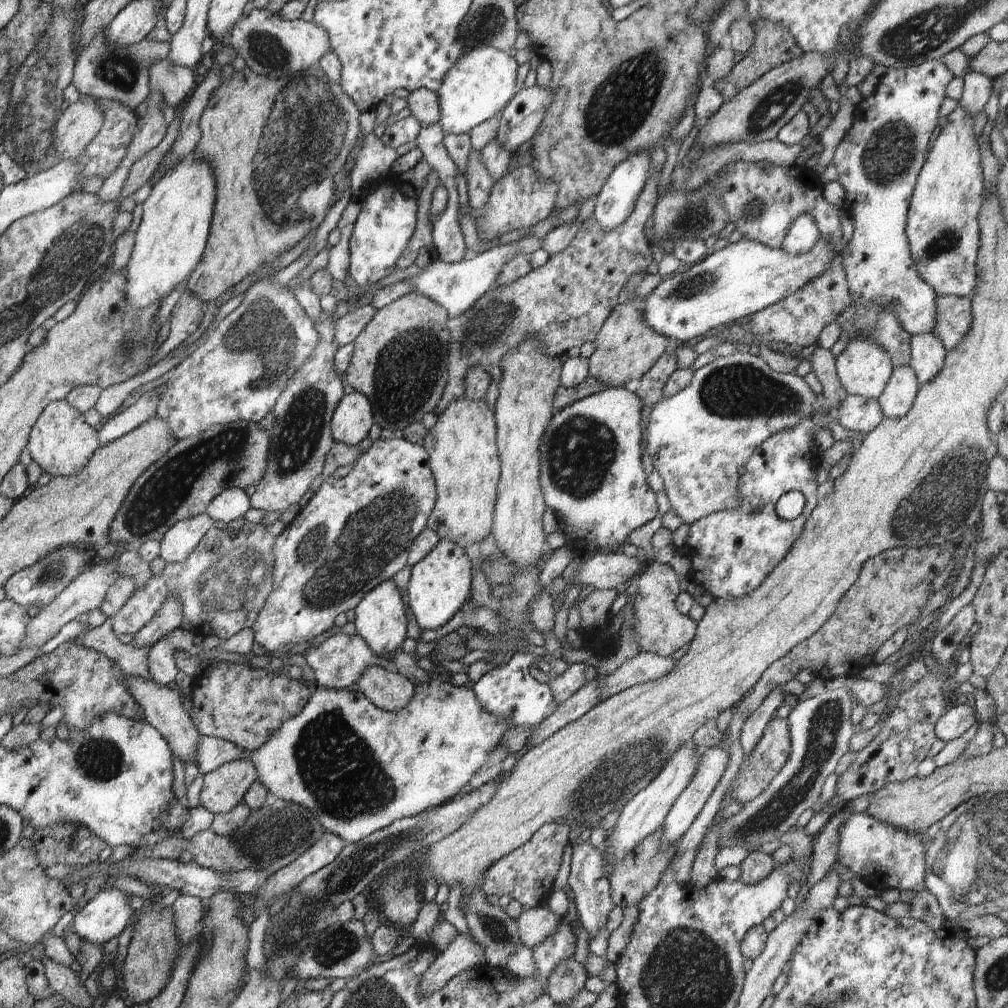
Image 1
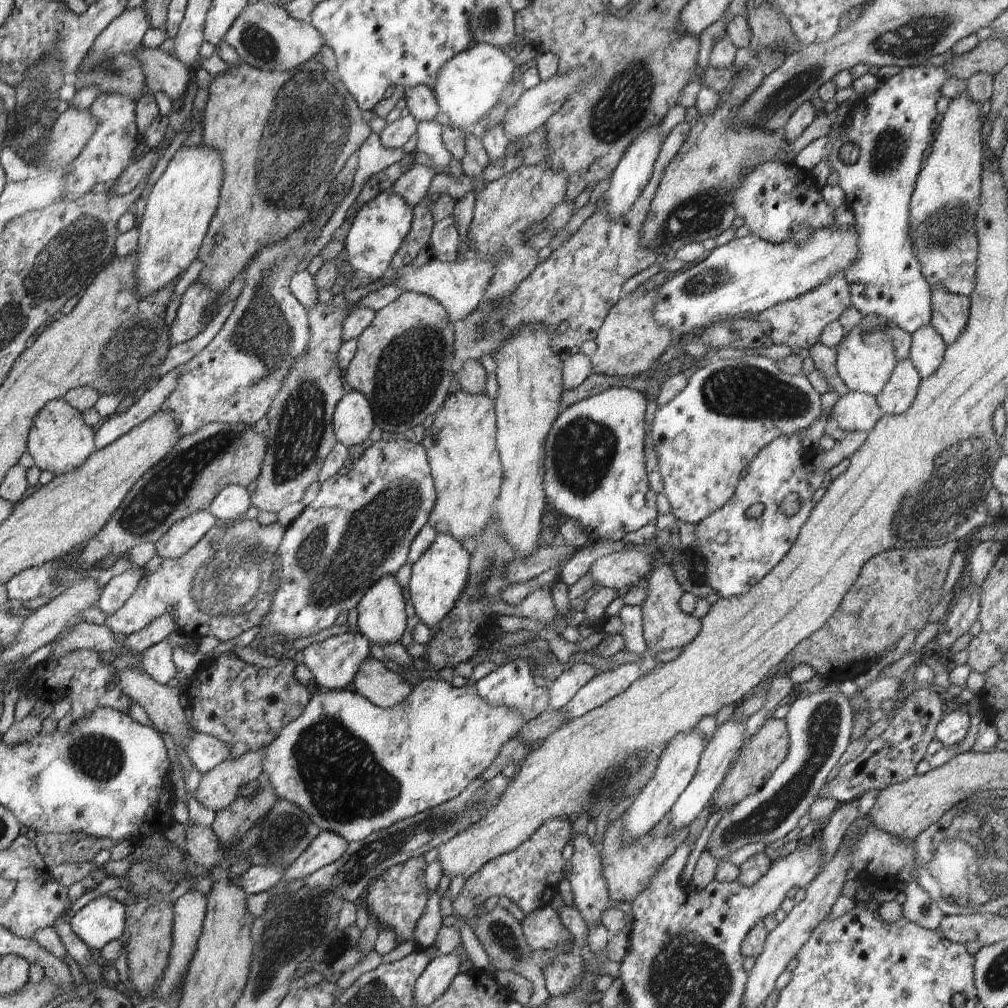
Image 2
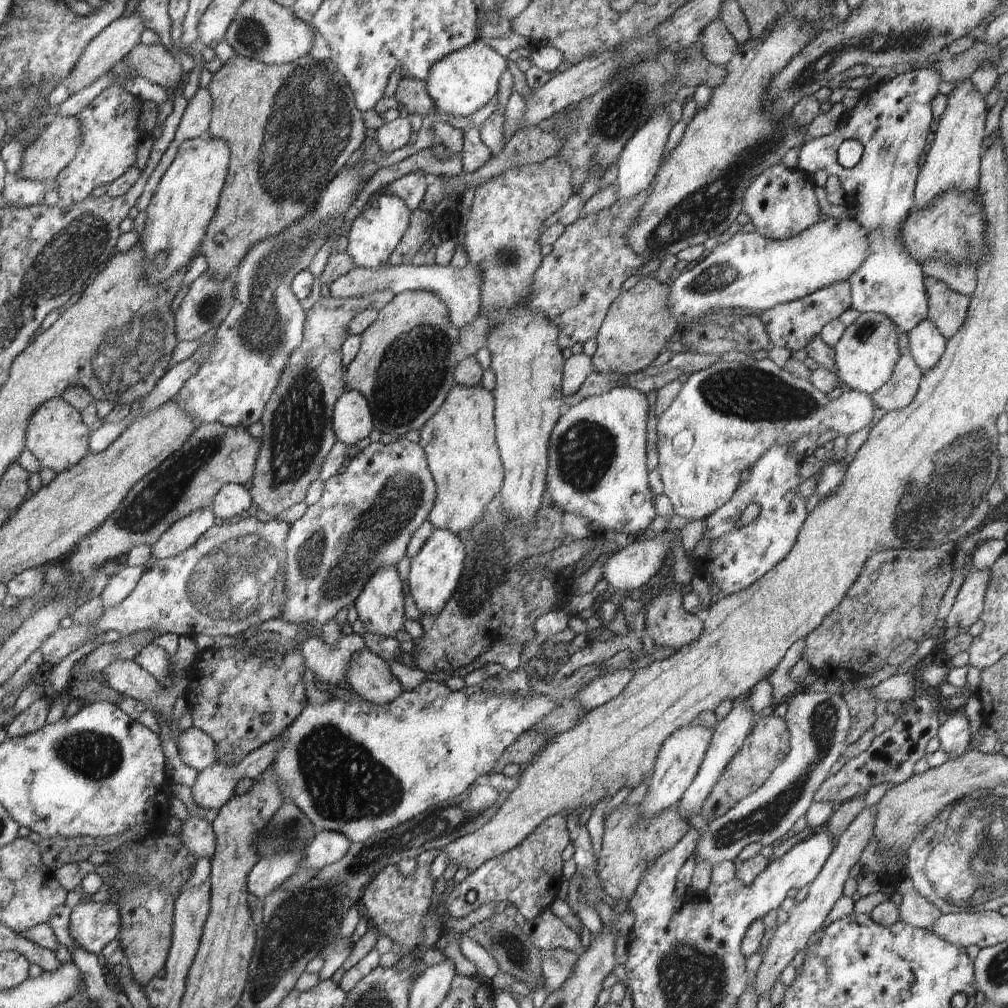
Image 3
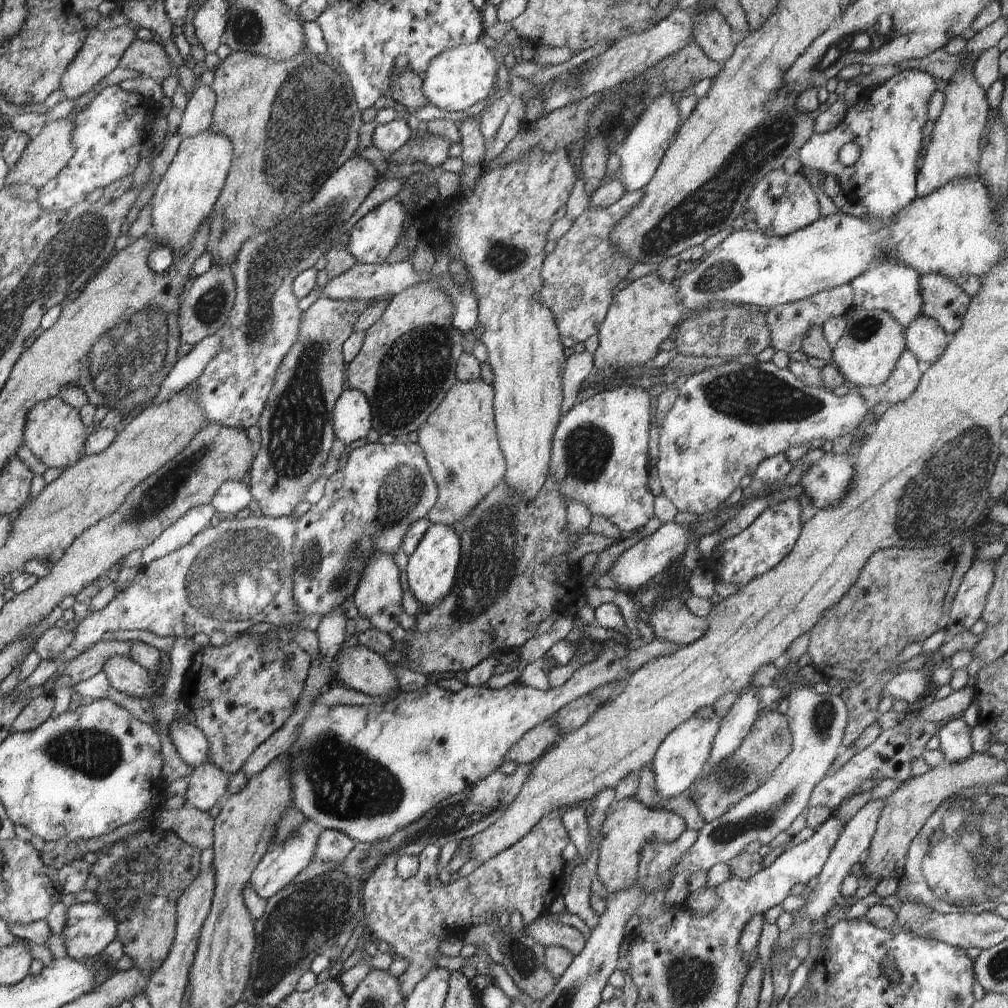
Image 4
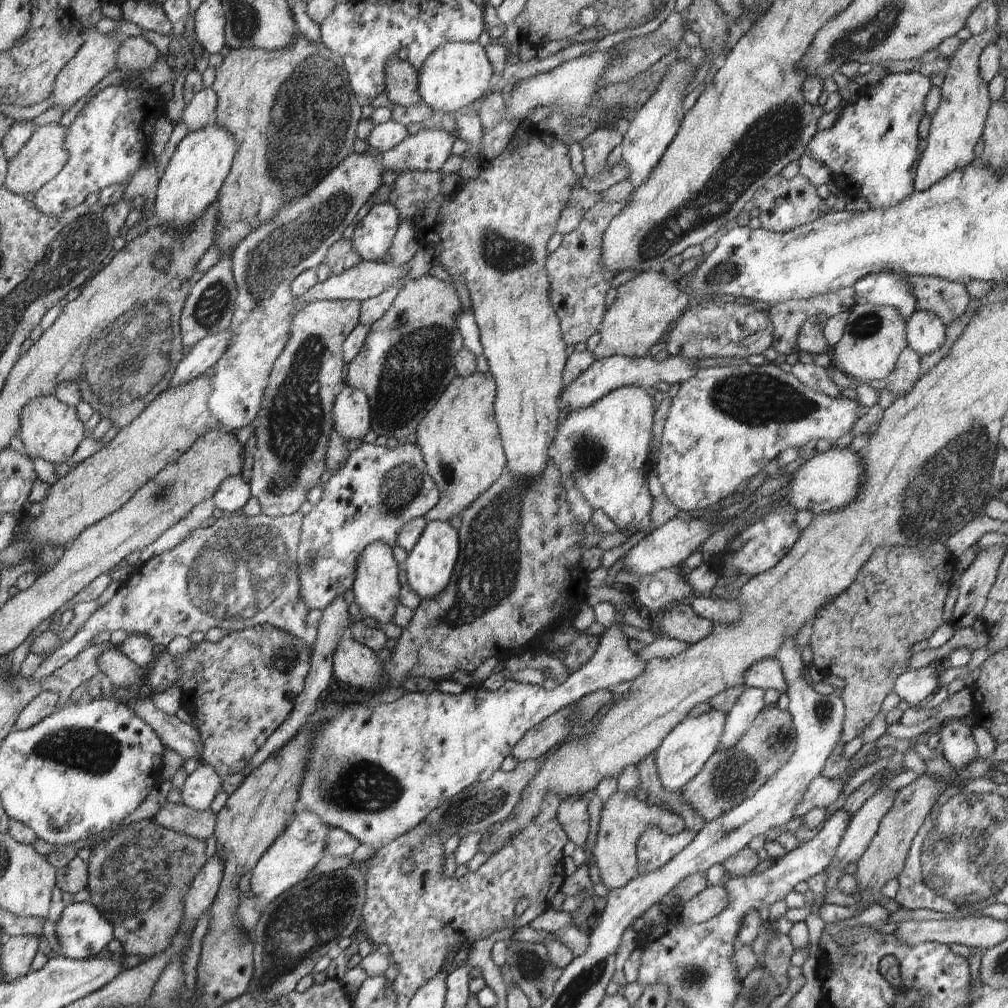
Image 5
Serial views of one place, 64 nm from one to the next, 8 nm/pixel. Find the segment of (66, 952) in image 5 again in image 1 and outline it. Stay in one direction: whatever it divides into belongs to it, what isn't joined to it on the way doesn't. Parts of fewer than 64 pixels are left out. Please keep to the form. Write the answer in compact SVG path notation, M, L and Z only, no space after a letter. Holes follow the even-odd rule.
M120 889L100 891L71 921L72 931L86 942L102 946L119 937L133 914L128 894Z

